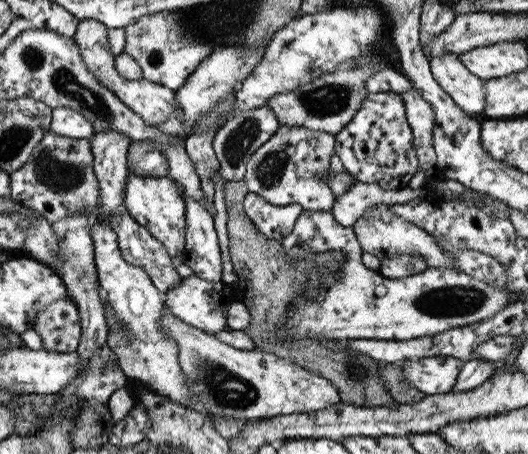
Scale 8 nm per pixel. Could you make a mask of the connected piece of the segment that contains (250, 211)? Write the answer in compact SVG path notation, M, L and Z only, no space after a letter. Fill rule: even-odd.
M249 191L242 200L242 209L246 218L265 238L278 241L291 232L297 217L303 211L295 203L273 206L258 194Z

